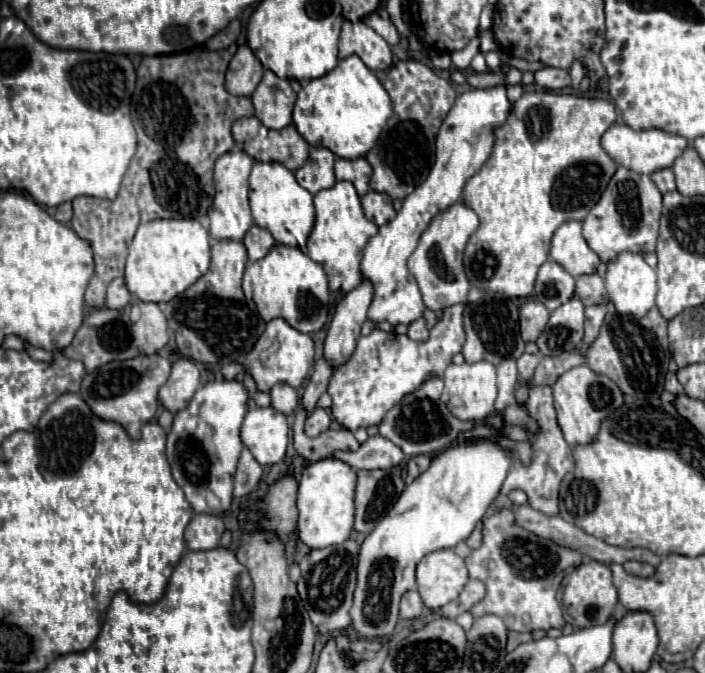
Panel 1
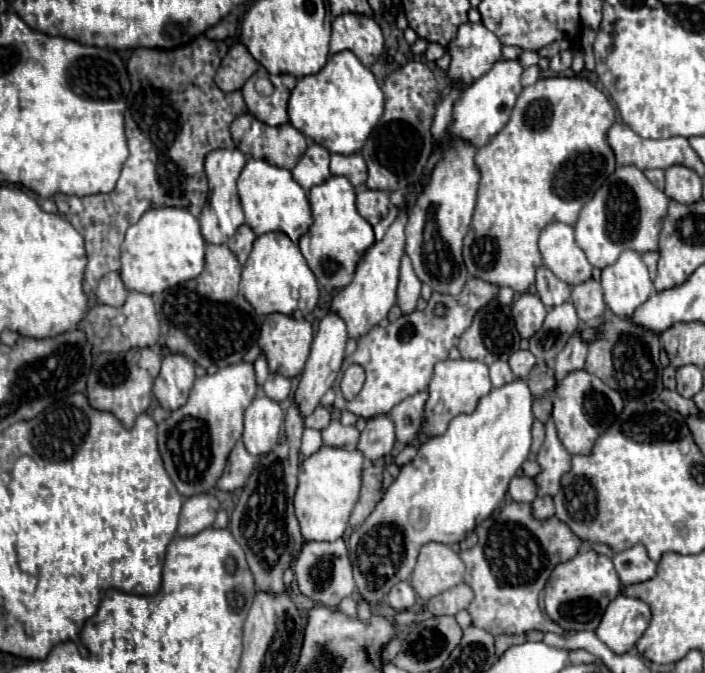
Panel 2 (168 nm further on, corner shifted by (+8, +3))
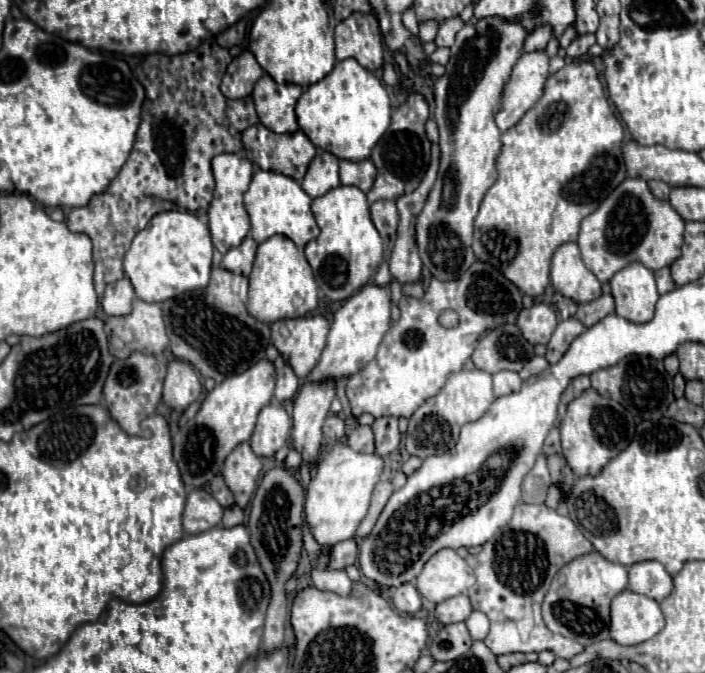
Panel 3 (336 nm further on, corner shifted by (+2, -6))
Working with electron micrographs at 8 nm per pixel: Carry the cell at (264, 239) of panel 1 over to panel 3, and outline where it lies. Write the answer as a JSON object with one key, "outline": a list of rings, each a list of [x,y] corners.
{"outline":[[[247,236],[237,248],[231,248],[227,254],[223,254],[221,268],[233,274],[249,276],[253,260],[255,260],[255,250],[257,250],[257,242],[251,236]]]}

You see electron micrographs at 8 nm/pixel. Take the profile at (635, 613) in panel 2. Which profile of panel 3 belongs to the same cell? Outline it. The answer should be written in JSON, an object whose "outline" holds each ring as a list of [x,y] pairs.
{"outline":[[[623,590],[611,600],[611,638],[617,644],[641,644],[653,638],[663,626],[663,612],[653,598]]]}

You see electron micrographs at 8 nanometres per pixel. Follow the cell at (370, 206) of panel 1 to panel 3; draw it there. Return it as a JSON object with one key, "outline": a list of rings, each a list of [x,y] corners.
{"outline":[[[379,200],[371,204],[371,220],[375,224],[375,228],[379,230],[381,238],[385,240],[385,244],[391,248],[395,242],[395,232],[397,232],[397,224],[399,224],[399,214],[397,214],[397,206],[393,200]]]}

